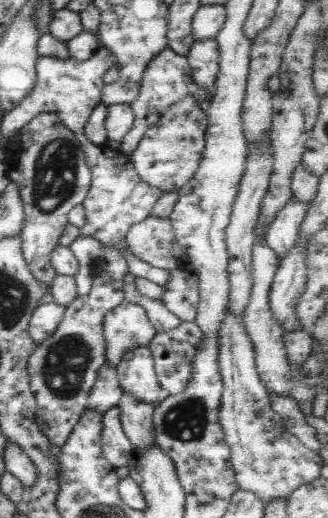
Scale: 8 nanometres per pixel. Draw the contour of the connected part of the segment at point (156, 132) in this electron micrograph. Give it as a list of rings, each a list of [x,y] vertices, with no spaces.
[[[189,93],[164,112],[155,126],[148,128],[130,159],[138,176],[161,191],[178,191],[196,172],[204,150],[204,135],[208,128],[208,116],[198,101]]]

